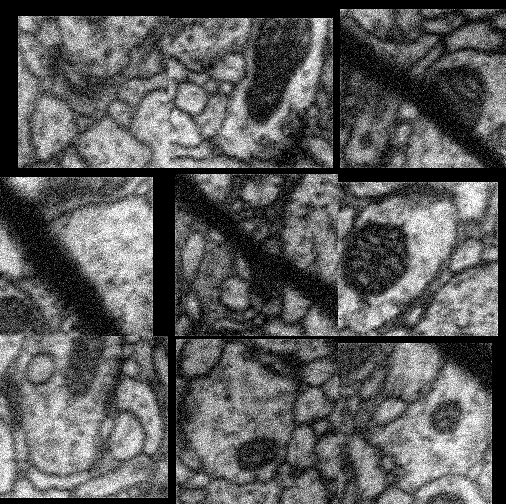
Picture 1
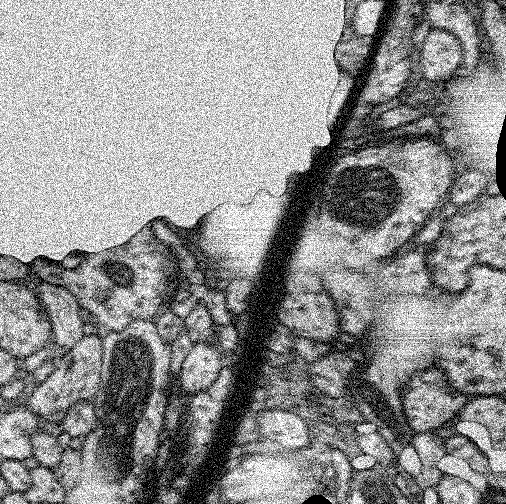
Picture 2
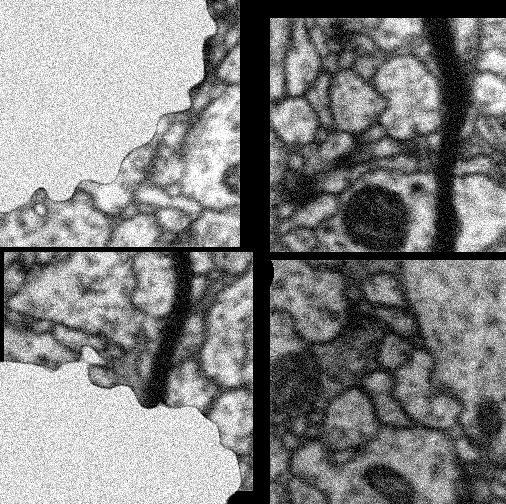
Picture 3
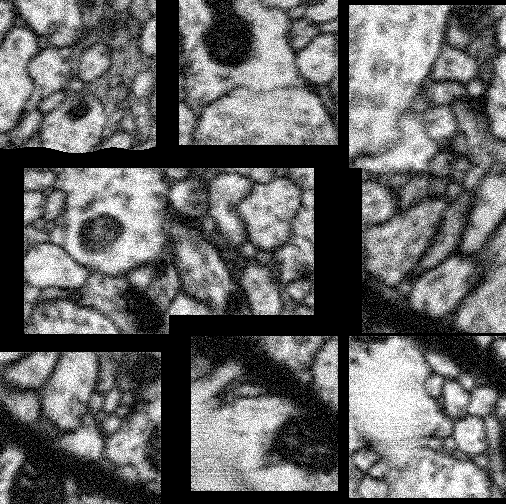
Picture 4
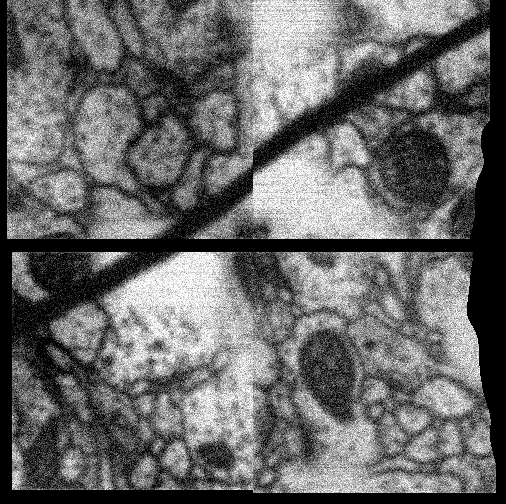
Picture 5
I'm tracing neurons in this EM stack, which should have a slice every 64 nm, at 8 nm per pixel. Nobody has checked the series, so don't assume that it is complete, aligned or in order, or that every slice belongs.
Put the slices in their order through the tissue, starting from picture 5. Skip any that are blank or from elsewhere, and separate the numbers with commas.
5, 1, 2, 3, 4

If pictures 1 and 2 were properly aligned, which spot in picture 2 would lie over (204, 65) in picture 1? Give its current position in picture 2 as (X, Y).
(63, 418)

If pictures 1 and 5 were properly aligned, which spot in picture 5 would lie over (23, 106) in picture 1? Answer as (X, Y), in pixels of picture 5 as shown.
(251, 90)

